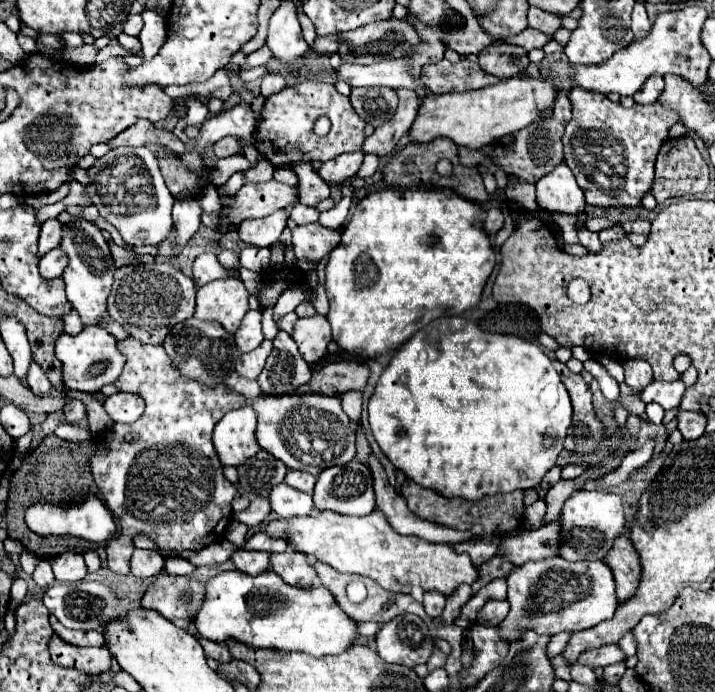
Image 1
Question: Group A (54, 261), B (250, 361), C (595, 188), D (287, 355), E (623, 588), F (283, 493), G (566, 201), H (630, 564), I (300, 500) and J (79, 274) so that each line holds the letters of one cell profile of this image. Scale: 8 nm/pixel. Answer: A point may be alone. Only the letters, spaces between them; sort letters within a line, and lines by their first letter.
A
B
C
D
E H
F I
G
J

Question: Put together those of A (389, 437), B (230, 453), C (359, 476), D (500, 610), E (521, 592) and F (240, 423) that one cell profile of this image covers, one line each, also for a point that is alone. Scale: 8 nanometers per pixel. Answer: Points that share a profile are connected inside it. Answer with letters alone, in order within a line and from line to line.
A
B F
C
D
E

